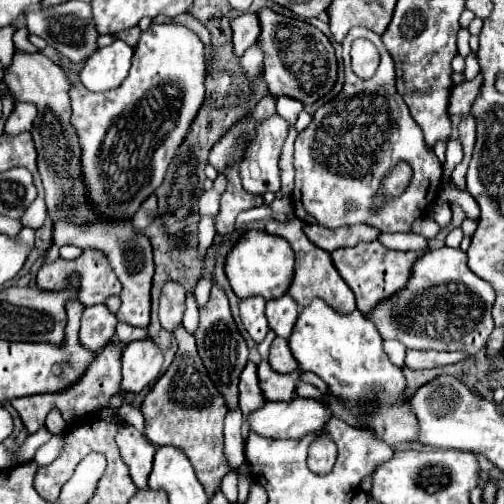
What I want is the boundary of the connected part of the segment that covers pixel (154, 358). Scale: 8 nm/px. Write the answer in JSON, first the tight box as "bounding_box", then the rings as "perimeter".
{"bounding_box":[123,340,163,392],"perimeter":[[[153,340],[129,342],[123,350],[123,386],[133,392],[141,392],[157,380],[163,364],[163,352]]]}

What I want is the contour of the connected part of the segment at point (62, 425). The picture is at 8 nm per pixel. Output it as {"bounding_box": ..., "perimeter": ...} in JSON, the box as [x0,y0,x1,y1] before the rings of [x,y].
{"bounding_box":[45,408,69,434],"perimeter":[[[53,408],[53,410],[47,414],[45,426],[47,426],[47,430],[49,430],[51,434],[61,434],[61,432],[65,432],[65,430],[67,430],[67,424],[69,424],[69,422],[65,422],[61,412],[59,412],[57,408]]]}

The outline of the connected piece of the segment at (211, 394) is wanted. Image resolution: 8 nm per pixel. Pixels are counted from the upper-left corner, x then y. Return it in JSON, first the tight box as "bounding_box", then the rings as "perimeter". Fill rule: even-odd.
{"bounding_box":[141,326,229,496],"perimeter":[[[183,326],[177,328],[173,336],[179,344],[175,360],[141,404],[141,410],[145,414],[145,434],[153,444],[175,446],[183,450],[191,460],[205,492],[211,496],[229,470],[223,458],[223,398],[207,376],[207,370],[197,354],[195,338],[187,334]]]}

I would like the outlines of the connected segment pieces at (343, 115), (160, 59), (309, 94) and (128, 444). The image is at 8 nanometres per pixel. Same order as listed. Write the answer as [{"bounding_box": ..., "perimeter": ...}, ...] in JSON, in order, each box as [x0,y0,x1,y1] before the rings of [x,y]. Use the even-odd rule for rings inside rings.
[{"bounding_box":[295,26,443,232],"perimeter":[[[357,26],[349,30],[341,46],[345,64],[343,90],[335,96],[335,100],[317,108],[317,112],[313,114],[313,122],[303,132],[299,132],[295,140],[295,214],[303,222],[311,224],[313,218],[315,224],[323,224],[327,228],[369,224],[379,228],[381,232],[411,232],[413,222],[423,216],[439,196],[439,186],[443,178],[441,162],[437,160],[433,148],[429,148],[423,140],[421,128],[411,122],[413,118],[409,116],[407,106],[403,106],[401,102],[393,102],[393,106],[389,104],[387,112],[379,112],[373,108],[373,94],[377,94],[377,98],[379,94],[383,94],[385,98],[389,98],[387,94],[397,94],[393,60],[385,52],[381,36],[363,26]],[[357,38],[371,40],[381,54],[377,74],[369,80],[359,80],[347,68],[349,46]],[[399,162],[411,164],[413,180],[399,196],[385,200],[375,212],[373,202],[375,196],[379,196],[379,186]],[[347,200],[357,202],[357,210],[347,212]]]},{"bounding_box":[71,24,205,216],"perimeter":[[[151,24],[143,34],[133,54],[133,66],[125,82],[111,94],[87,92],[83,84],[73,84],[71,124],[77,128],[83,144],[83,172],[91,188],[91,200],[99,204],[103,216],[133,216],[139,204],[159,188],[163,172],[179,140],[187,134],[199,104],[205,98],[205,46],[201,38],[181,24]]]},{"bounding_box":[257,8,337,104],"perimeter":[[[271,8],[257,10],[261,22],[261,34],[257,38],[263,50],[265,82],[273,96],[291,96],[303,104],[313,104],[325,96],[337,80],[337,60],[335,50],[327,36],[305,20],[289,18],[273,12]]]},{"bounding_box":[117,424,155,490],"perimeter":[[[127,424],[121,426],[117,442],[119,442],[123,462],[131,470],[131,478],[133,478],[135,486],[139,490],[149,488],[147,480],[149,480],[149,474],[153,470],[155,446],[149,440],[145,440],[133,426],[127,426]]]}]

